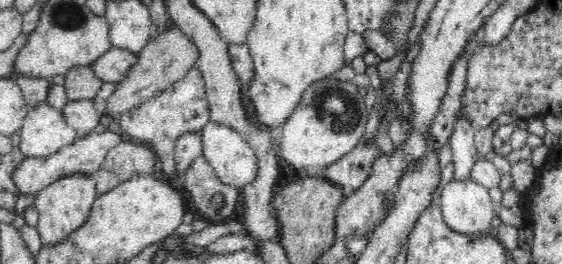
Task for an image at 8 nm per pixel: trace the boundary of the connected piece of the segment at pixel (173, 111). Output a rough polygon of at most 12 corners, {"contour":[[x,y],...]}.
{"contour":[[195,66],[117,118],[176,176],[174,148],[210,122]]}

